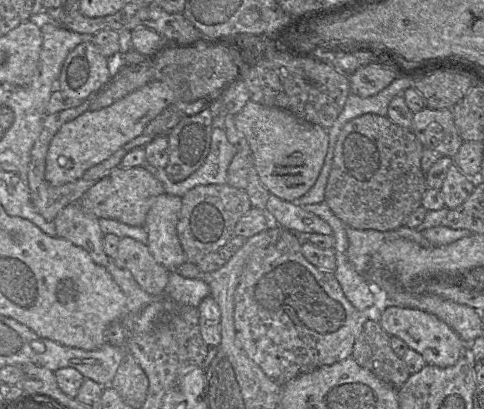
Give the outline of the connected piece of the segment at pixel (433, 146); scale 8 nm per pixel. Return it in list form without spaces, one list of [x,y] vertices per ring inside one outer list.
[[[425,107],[413,114],[412,131],[425,149],[453,158],[463,143],[451,109]]]

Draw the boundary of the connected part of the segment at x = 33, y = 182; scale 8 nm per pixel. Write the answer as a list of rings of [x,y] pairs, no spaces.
[[[88,97],[82,102],[81,105],[77,107],[47,115],[43,121],[43,126],[39,137],[35,141],[31,150],[28,169],[28,187],[30,199],[35,209],[45,218],[45,220],[49,222],[52,222],[64,207],[73,202],[79,202],[84,193],[96,183],[96,181],[93,180],[84,180],[83,178],[80,178],[73,182],[54,186],[45,179],[46,156],[51,140],[63,124],[74,120],[75,118],[88,111],[91,99],[93,98]]]

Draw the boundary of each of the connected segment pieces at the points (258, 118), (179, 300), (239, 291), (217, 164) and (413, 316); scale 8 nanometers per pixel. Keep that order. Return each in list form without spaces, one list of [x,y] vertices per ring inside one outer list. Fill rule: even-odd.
[[[251,99],[235,115],[234,122],[237,130],[248,141],[254,167],[270,194],[293,202],[314,185],[329,146],[325,128],[309,123],[286,109],[269,107]]]
[[[170,271],[163,295],[178,305],[197,308],[200,302],[210,295],[210,288],[202,280],[184,278],[176,271]]]
[[[283,229],[275,244],[252,253],[234,292],[234,328],[238,345],[279,386],[301,374],[352,357],[363,324],[363,315],[345,297],[333,272],[315,267],[303,256],[302,242],[299,234]]]
[[[216,126],[212,130],[210,150],[204,163],[185,180],[174,182],[164,168],[157,168],[147,161],[142,167],[162,183],[165,193],[182,198],[198,185],[227,184],[227,170],[237,152],[225,130]]]
[[[388,306],[382,312],[378,323],[389,336],[404,341],[409,349],[419,353],[429,365],[450,367],[468,352],[468,345],[447,324],[421,310]]]

